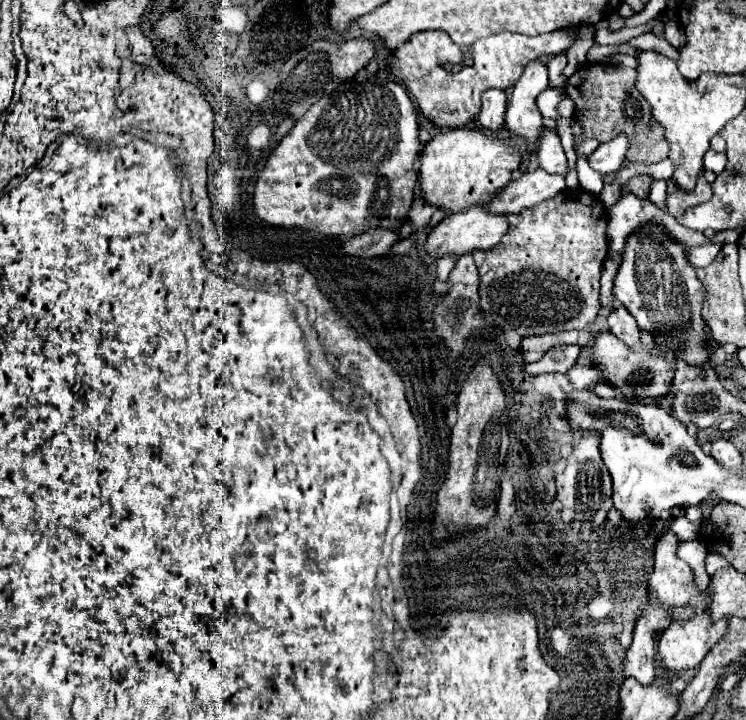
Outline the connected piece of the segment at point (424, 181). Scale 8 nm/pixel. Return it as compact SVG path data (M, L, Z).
M476 127L442 131L430 143L426 143L420 155L420 197L424 203L440 207L448 215L466 211L472 205L486 203L496 191L510 183L514 171L520 167L520 159L522 157L518 151L504 139L486 135Z

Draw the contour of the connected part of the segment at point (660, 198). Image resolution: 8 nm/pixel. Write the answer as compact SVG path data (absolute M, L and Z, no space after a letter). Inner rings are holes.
M654 181L652 183L652 189L650 189L650 201L656 205L656 207L664 207L666 203L666 183L664 181Z

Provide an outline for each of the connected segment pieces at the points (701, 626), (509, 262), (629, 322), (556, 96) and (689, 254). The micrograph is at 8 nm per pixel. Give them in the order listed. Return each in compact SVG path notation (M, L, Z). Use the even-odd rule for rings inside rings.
M700 613L682 627L670 625L662 633L658 641L658 655L662 669L670 673L698 669L700 661L722 639L728 627L726 619L712 623L706 615L708 613Z
M564 189L532 209L508 215L508 231L500 239L500 245L476 251L472 257L480 277L480 307L496 327L516 331L522 337L558 333L564 329L584 329L598 317L600 309L600 275L602 263L608 257L606 209L598 199L582 189Z
M618 305L610 317L608 317L608 327L610 331L620 339L624 341L628 347L638 347L640 345L640 329L636 325L636 321L630 317L630 313Z
M544 91L540 93L540 97L536 97L536 105L540 109L540 113L548 119L556 119L556 107L562 101L562 91Z
M702 245L702 247L686 247L686 261L692 267L706 267L716 255L718 255L720 245Z

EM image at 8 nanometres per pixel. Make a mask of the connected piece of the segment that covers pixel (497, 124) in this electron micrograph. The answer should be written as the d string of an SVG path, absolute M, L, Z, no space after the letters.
M488 89L482 97L478 125L482 125L488 131L496 131L504 125L504 113L506 113L506 93L500 89Z

